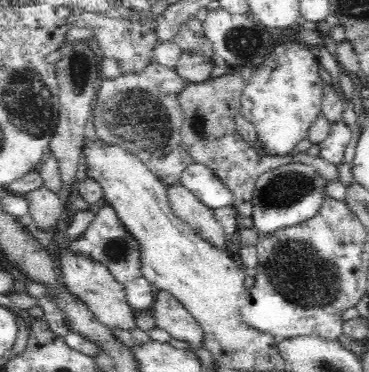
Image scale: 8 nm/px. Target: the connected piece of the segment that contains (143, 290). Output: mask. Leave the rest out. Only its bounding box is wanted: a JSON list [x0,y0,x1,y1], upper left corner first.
[71,203,155,312]

